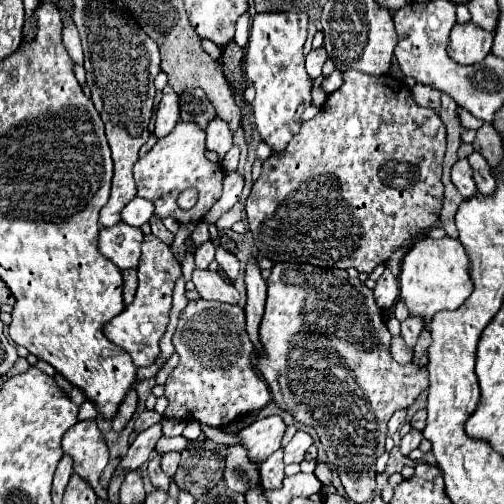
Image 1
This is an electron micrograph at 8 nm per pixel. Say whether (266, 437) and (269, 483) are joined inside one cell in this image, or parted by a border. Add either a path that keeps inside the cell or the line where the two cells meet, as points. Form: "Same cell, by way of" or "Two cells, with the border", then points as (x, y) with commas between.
Two cells, with the border (258, 465), (268, 459), (272, 453), (282, 448)

